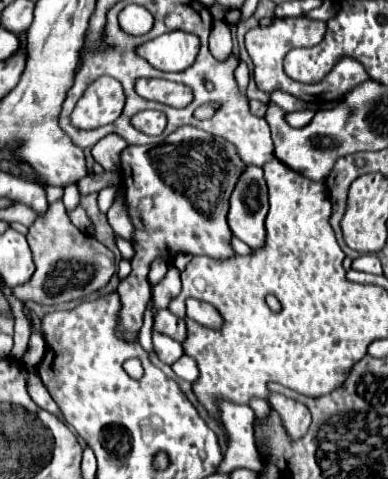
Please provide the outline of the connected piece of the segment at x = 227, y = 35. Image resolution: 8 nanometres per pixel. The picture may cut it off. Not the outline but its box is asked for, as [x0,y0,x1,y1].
[209,22,231,62]

